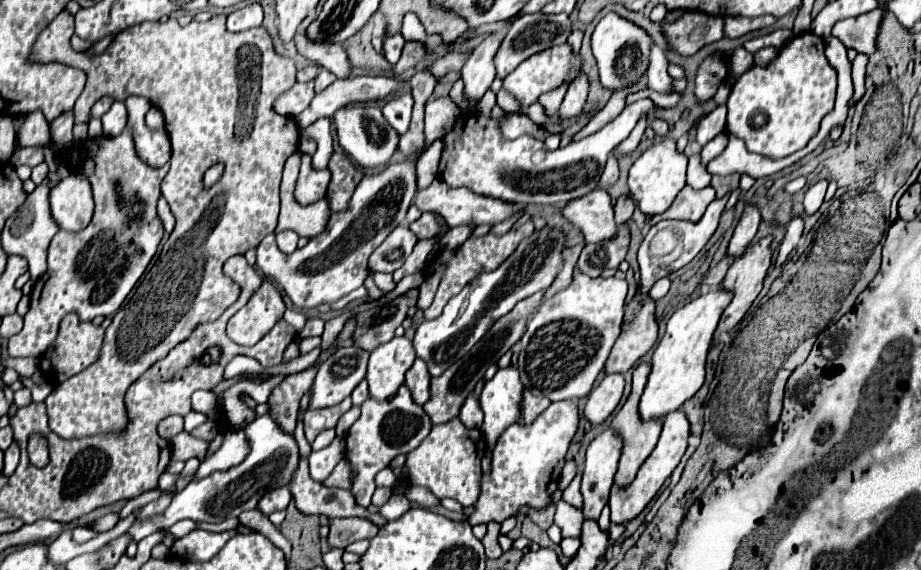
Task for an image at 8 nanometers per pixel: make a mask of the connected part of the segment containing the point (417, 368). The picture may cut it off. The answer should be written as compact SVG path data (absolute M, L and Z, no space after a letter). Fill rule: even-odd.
M416 358L416 362L406 372L406 386L410 388L410 392L418 404L424 404L428 400L428 396L430 396L428 384L430 384L430 374L426 370L426 364L424 364L424 360Z

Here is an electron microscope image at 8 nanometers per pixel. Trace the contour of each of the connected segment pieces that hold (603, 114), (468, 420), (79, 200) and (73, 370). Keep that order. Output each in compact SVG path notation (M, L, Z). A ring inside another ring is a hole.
M638 82L638 84L634 84L634 86L630 86L630 88L626 88L626 90L618 90L618 92L612 92L612 96L610 96L610 100L606 102L606 106L573 137L572 142L581 140L584 136L588 136L588 134L592 134L592 132L598 132L602 126L606 126L606 122L610 122L610 120L614 120L622 110L624 110L624 96L628 94L628 92L636 92L636 90L642 90L646 84L644 82Z
M470 394L468 398L466 398L466 402L464 402L464 406L462 406L462 410L460 410L460 418L462 418L462 422L468 426L468 428L480 428L482 426L482 420L484 420L484 416L482 416L482 408L480 408L480 404L478 404L478 398L474 396L474 394Z
M70 174L50 190L50 212L60 230L84 230L94 216L92 188L86 176Z
M74 312L68 314L60 324L58 338L48 348L48 352L42 356L40 370L44 372L46 378L60 378L60 380L64 378L64 380L68 380L70 376L82 372L86 368L86 364L90 366L98 358L102 338L104 338L104 330L100 326L94 326L92 322L82 322ZM50 362L52 362L52 366L50 366Z

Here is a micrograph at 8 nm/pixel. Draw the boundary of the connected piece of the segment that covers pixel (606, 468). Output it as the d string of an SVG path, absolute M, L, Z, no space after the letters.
M612 428L602 432L592 440L586 452L586 468L582 476L582 496L584 496L584 518L598 520L602 508L608 504L612 480L618 468L622 440Z

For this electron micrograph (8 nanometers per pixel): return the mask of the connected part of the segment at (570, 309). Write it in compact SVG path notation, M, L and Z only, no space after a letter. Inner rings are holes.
M574 272L572 284L538 308L520 338L518 368L526 390L548 400L578 400L588 396L620 334L624 300L626 280L616 276L590 278Z

